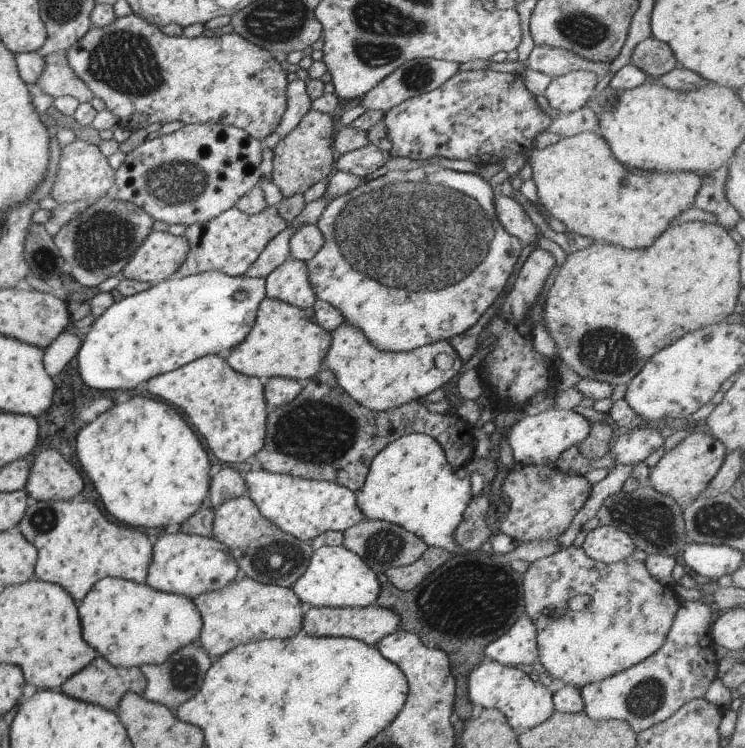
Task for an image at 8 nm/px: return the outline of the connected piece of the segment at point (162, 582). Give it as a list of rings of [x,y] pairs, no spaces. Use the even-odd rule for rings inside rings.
[[[165,532],[152,545],[152,557],[145,584],[158,591],[181,595],[190,599],[201,593],[224,589],[239,576],[237,563],[225,545],[211,537]]]

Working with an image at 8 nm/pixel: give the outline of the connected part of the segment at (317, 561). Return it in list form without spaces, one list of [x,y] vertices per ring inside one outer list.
[[[345,545],[322,546],[313,551],[309,564],[291,590],[305,607],[366,607],[377,603],[381,579]]]

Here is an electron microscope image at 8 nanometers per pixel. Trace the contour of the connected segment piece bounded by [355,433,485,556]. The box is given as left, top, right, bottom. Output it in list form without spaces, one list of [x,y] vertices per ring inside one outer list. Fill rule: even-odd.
[[[411,433],[385,445],[369,465],[362,488],[355,492],[357,506],[367,519],[387,521],[404,528],[407,532],[422,538],[428,546],[439,547],[452,554],[465,556],[467,553],[485,553],[481,550],[465,552],[452,539],[459,523],[466,517],[464,510],[473,496],[470,489],[470,474],[463,471],[465,465],[455,468],[449,466],[442,448],[436,440],[425,433]]]

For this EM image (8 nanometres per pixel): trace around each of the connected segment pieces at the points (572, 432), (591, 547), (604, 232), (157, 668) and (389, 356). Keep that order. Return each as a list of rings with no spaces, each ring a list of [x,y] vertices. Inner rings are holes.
[[[549,409],[536,415],[523,416],[507,432],[507,444],[511,447],[515,464],[546,464],[554,462],[563,450],[583,442],[589,434],[589,421],[577,412]]]
[[[597,525],[586,534],[581,548],[590,559],[609,565],[631,556],[636,546],[626,532],[609,525]]]
[[[592,132],[563,137],[547,147],[531,148],[524,155],[531,162],[539,204],[565,225],[565,231],[591,238],[594,243],[603,240],[629,250],[653,244],[675,222],[675,216],[693,207],[701,186],[702,175],[688,172],[627,172],[625,180],[625,168],[613,160],[606,140]]]
[[[191,644],[179,650],[177,654],[172,654],[171,658],[168,658],[163,664],[141,665],[139,670],[146,678],[146,687],[141,696],[145,700],[162,704],[165,708],[175,712],[177,704],[183,704],[185,700],[189,700],[189,696],[193,696],[193,692],[197,692],[197,684],[201,684],[201,676],[207,672],[209,664],[211,664],[209,656],[205,656],[201,648]]]
[[[351,323],[339,325],[331,334],[332,341],[322,361],[323,368],[332,372],[339,388],[343,389],[355,402],[375,412],[394,409],[407,401],[419,401],[435,388],[443,388],[445,383],[457,374],[457,370],[462,365],[457,352],[446,340],[421,345],[410,351],[389,352],[373,347],[367,337],[362,334],[362,330]]]

